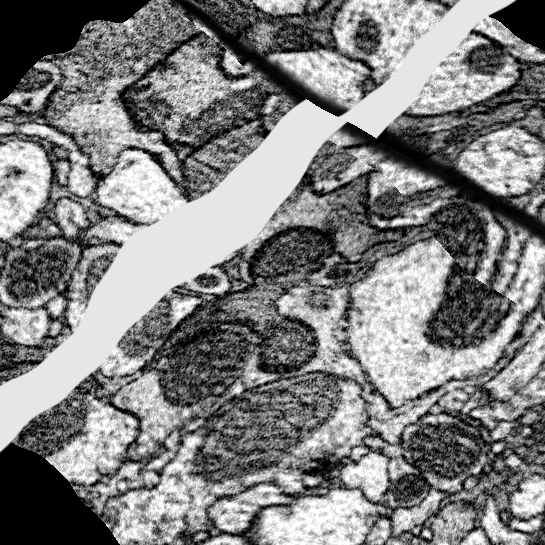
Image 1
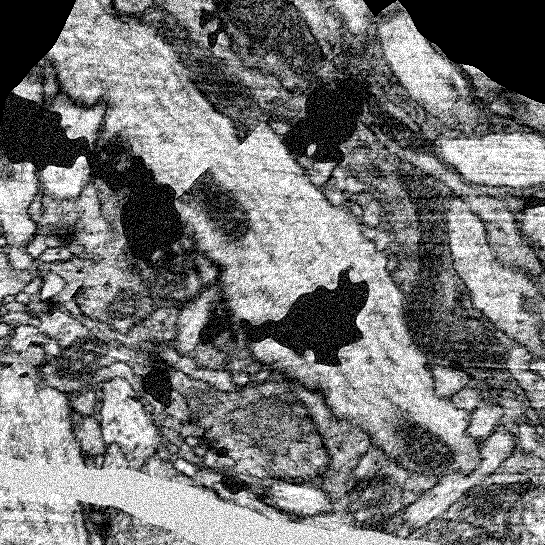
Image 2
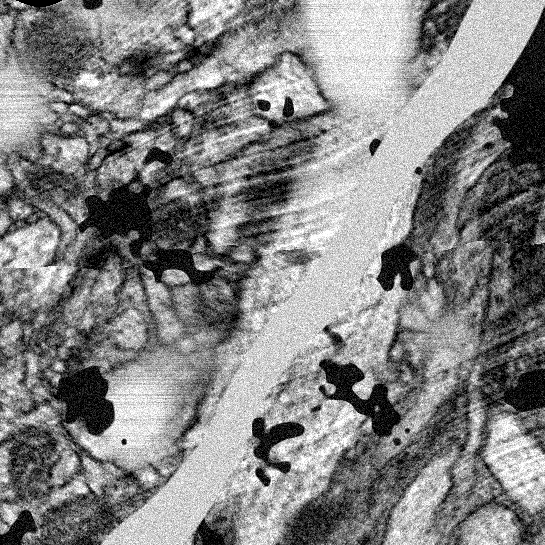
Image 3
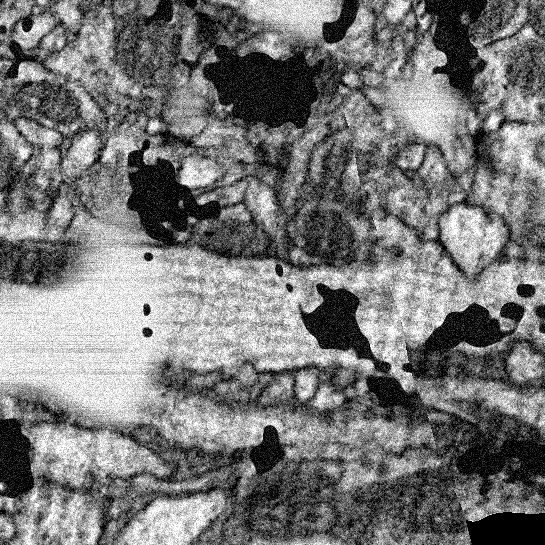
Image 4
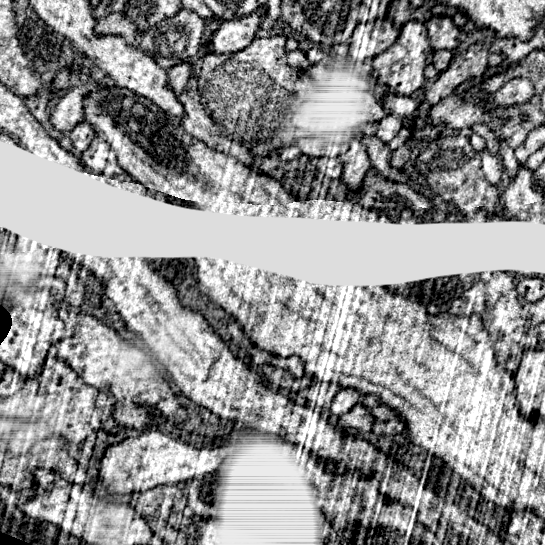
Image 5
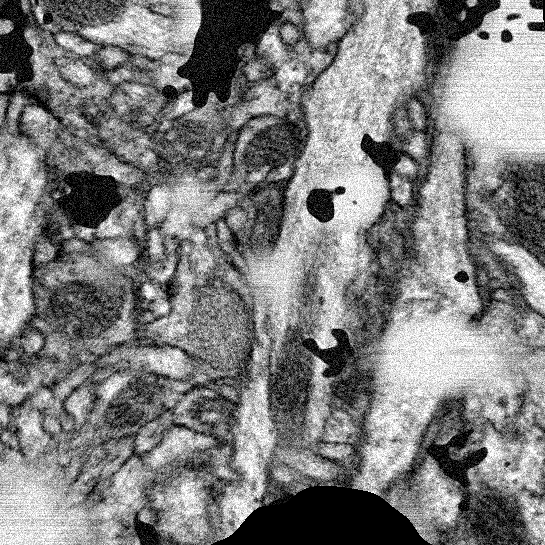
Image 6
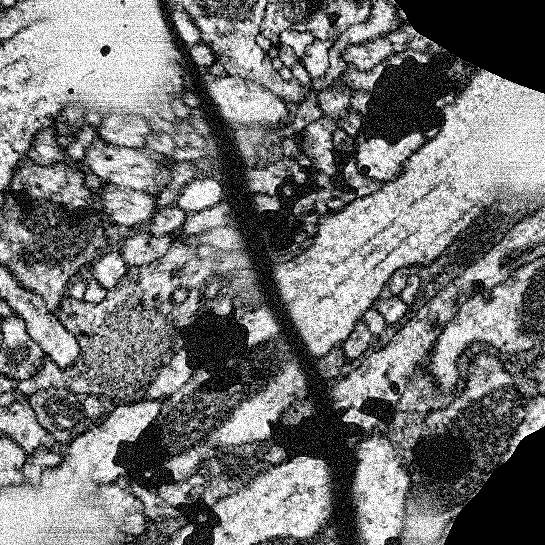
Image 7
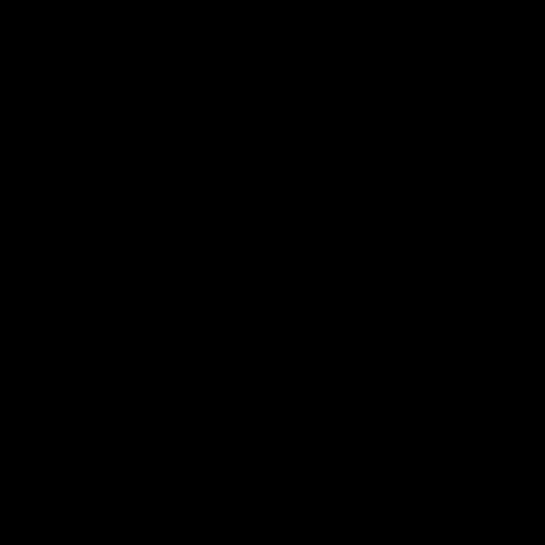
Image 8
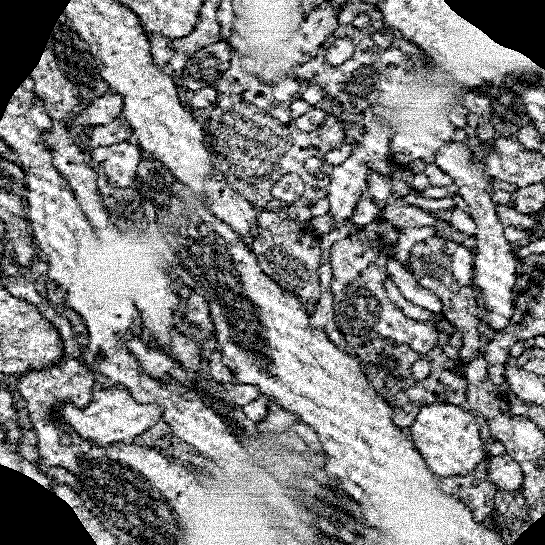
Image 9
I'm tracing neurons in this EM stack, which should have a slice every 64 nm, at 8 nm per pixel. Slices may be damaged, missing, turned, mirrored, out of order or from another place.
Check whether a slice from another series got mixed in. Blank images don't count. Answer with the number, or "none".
1

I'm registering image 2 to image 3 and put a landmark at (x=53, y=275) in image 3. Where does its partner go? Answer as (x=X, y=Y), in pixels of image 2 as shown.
(x=136, y=423)

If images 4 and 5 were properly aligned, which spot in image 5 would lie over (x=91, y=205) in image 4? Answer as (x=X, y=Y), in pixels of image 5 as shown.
(x=204, y=91)

